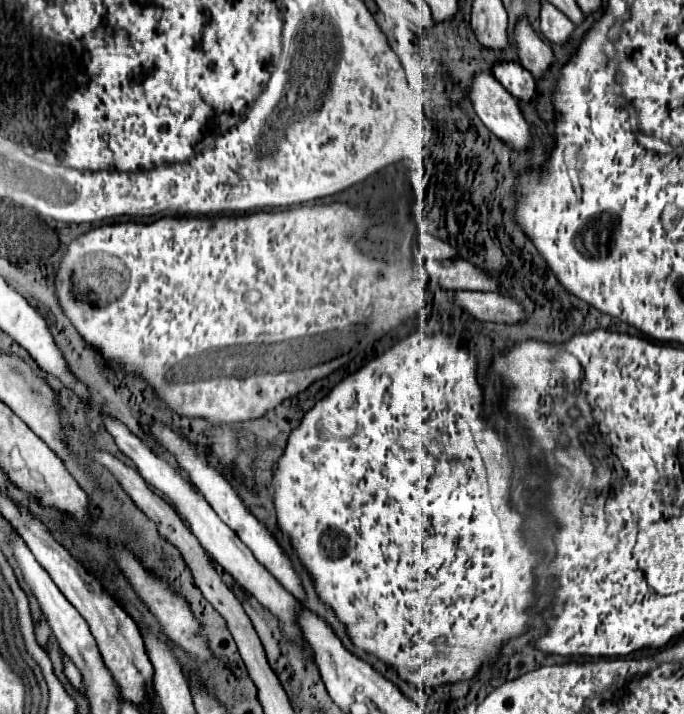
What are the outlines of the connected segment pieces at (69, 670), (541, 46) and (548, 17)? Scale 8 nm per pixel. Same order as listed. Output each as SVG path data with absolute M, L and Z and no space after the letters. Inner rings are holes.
M65 655L63 657L63 661L65 661L65 675L67 675L67 679L69 679L69 683L75 687L75 689L79 689L81 693L85 693L85 685L83 685L83 679L81 679L81 673L79 673L79 669L71 663L71 659Z
M525 19L517 21L513 33L515 33L515 43L521 57L521 65L527 71L531 71L535 79L543 79L549 73L549 69L555 65L553 49L537 37L533 27Z
M543 1L541 33L555 45L567 45L571 41L573 31L575 31L575 25L563 13L559 13L559 9L555 9L553 5Z

